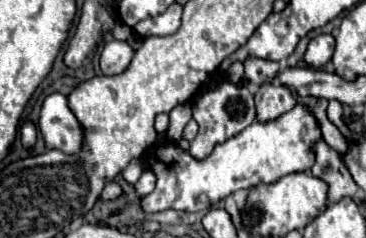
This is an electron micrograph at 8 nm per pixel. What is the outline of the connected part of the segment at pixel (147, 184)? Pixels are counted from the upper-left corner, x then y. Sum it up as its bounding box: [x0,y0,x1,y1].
[133,169,155,197]

